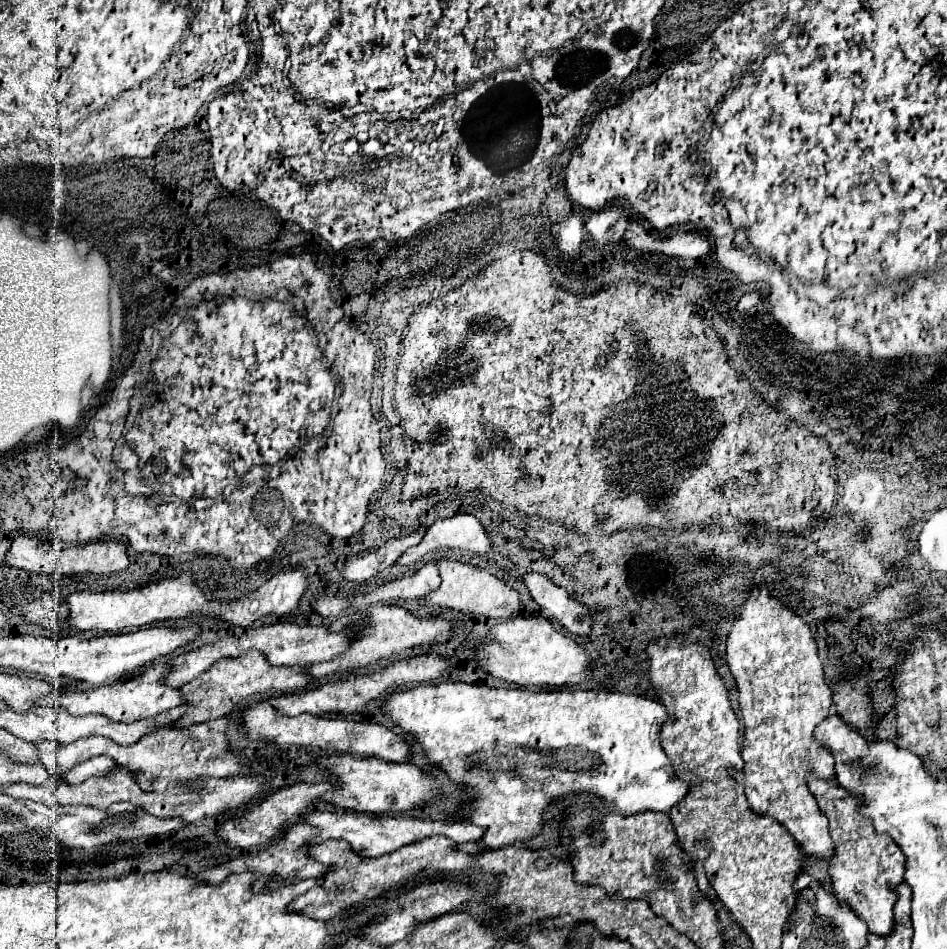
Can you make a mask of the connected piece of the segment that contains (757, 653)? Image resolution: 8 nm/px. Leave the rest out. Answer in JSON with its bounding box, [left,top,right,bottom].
[726,588,834,824]

